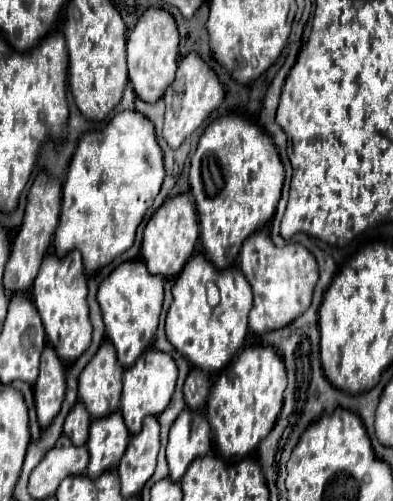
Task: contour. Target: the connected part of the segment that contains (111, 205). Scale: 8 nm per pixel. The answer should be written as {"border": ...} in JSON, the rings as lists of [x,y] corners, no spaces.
{"border":[[[133,109],[119,111],[105,129],[85,133],[69,163],[67,179],[63,183],[61,217],[59,217],[59,225],[55,231],[55,241],[53,241],[57,257],[65,257],[69,249],[77,249],[83,255],[85,273],[93,275],[97,269],[109,265],[117,255],[125,253],[133,245],[135,231],[139,223],[143,221],[147,209],[151,207],[153,199],[157,197],[163,177],[165,177],[163,151],[157,143],[153,123],[145,115]]]}

